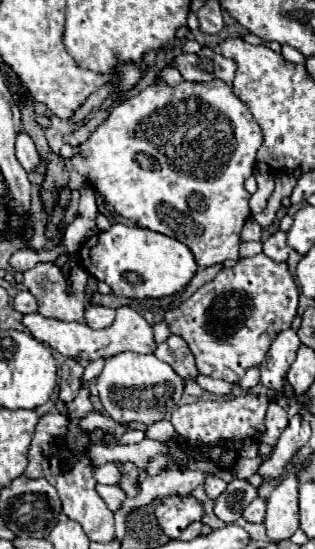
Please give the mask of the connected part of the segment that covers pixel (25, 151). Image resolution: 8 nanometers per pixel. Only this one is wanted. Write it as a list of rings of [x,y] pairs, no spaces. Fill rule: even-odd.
[[[22,132],[16,140],[16,156],[28,174],[36,172],[36,166],[40,164],[40,154],[38,154],[32,138],[26,132]]]

